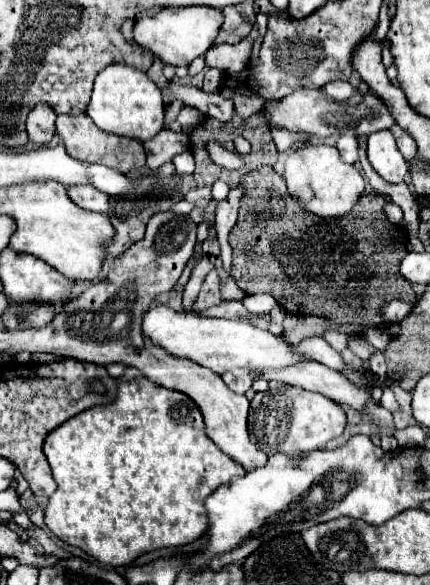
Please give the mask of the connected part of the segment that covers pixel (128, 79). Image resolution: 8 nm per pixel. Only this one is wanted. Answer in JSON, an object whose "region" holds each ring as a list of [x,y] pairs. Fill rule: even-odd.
{"region":[[[111,64],[97,74],[93,96],[87,106],[87,114],[103,132],[137,138],[137,140],[153,138],[159,130],[163,130],[165,124],[161,90],[143,70],[127,64]]]}

